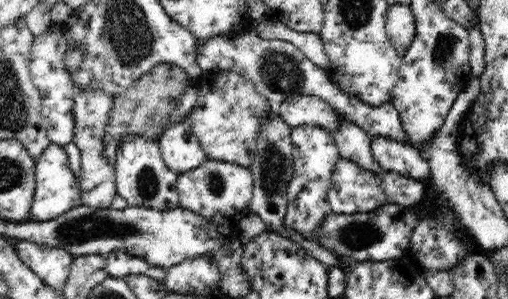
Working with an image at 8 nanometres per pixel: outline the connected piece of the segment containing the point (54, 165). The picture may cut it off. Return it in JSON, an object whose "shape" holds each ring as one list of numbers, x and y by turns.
{"shape":[[49,143,36,159,36,186,31,210,26,220,43,222,64,215,65,212,81,205,81,189,68,164,68,156,61,145]]}

